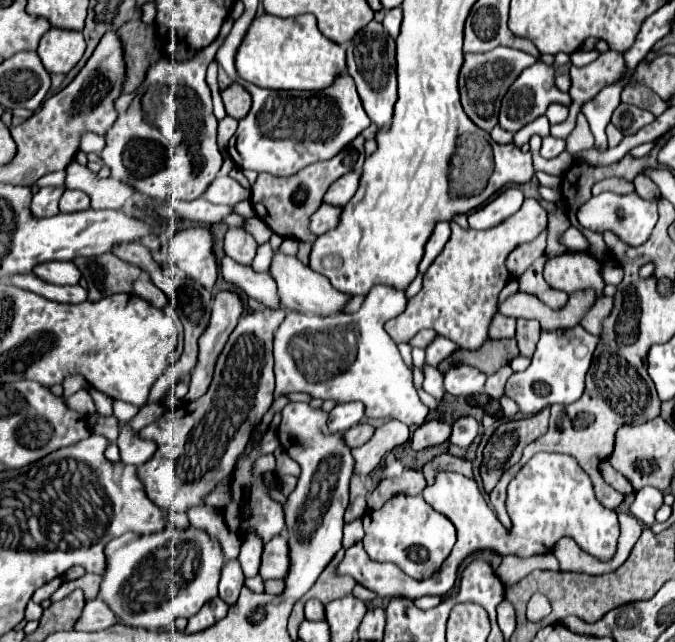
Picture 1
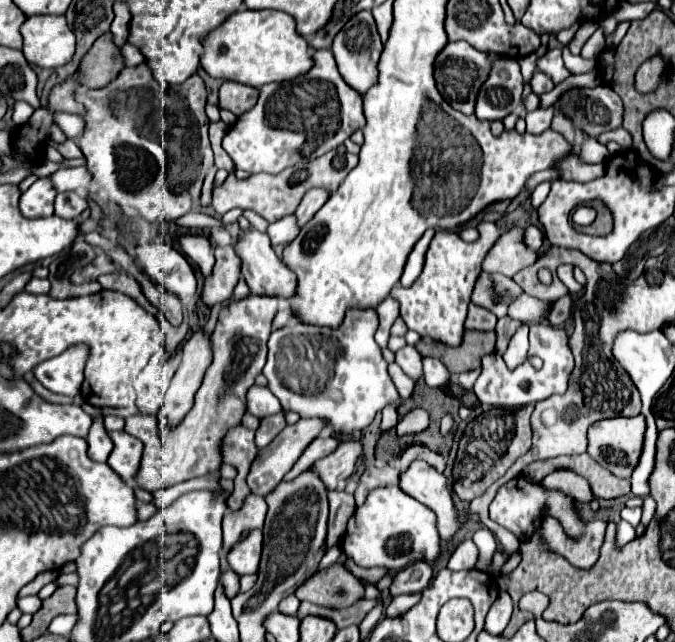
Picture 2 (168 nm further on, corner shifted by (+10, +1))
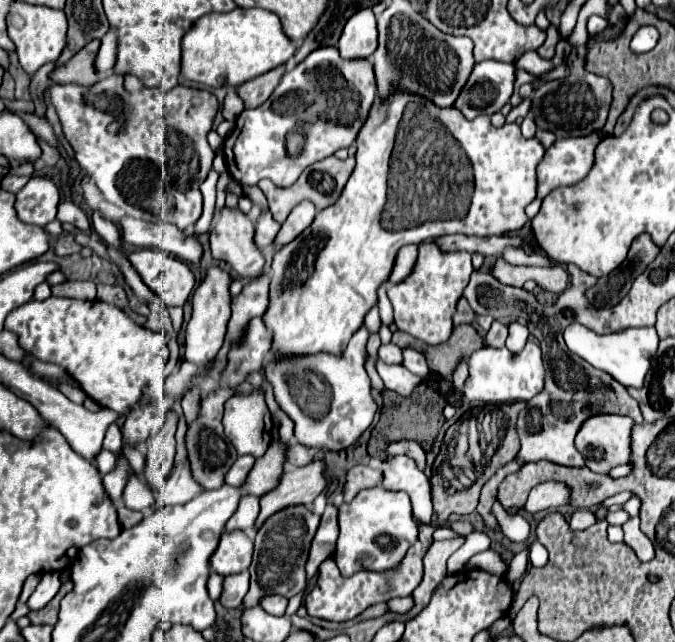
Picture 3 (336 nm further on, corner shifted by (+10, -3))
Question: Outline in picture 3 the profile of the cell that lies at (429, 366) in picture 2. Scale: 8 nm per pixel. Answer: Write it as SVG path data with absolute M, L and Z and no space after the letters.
M406 348L406 350L404 350L404 362L402 362L402 364L404 364L412 374L420 376L422 380L430 376L430 368L428 368L428 364L426 364L424 354L420 354L420 352L412 350L412 348Z

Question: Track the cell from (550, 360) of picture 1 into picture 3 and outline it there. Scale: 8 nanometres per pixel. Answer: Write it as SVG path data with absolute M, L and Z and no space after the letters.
M528 342L526 348L514 356L506 348L482 348L476 350L470 360L470 376L464 384L464 396L468 400L478 400L478 402L488 402L488 404L512 404L518 400L532 400L538 392L544 388L544 362L542 362L542 350L536 342Z

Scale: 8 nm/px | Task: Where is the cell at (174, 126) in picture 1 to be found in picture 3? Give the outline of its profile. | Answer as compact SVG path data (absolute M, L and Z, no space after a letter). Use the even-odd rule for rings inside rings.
M112 74L94 86L54 84L50 96L64 136L74 148L74 158L108 202L122 208L126 216L152 222L162 220L180 230L200 218L200 184L212 170L214 160L206 134L220 110L214 94L188 86L176 86L170 92L158 88L128 92L124 78ZM112 122L122 122L126 128L110 134L108 126Z

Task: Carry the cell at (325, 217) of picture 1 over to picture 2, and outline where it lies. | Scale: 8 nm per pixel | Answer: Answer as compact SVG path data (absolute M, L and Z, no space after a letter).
M284 216L282 220L276 220L268 226L268 236L270 236L270 242L272 246L276 244L288 244L290 240L294 240L298 236L300 228L296 226L296 220L294 216Z

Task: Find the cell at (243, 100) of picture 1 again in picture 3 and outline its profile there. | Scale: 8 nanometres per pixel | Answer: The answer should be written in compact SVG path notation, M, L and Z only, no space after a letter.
M284 66L274 68L274 72L266 72L262 76L258 76L258 80L248 80L246 84L236 88L236 94L242 98L244 108L256 108L260 106L264 100L268 100L268 96L274 92L274 88L278 86L282 74L284 74Z

